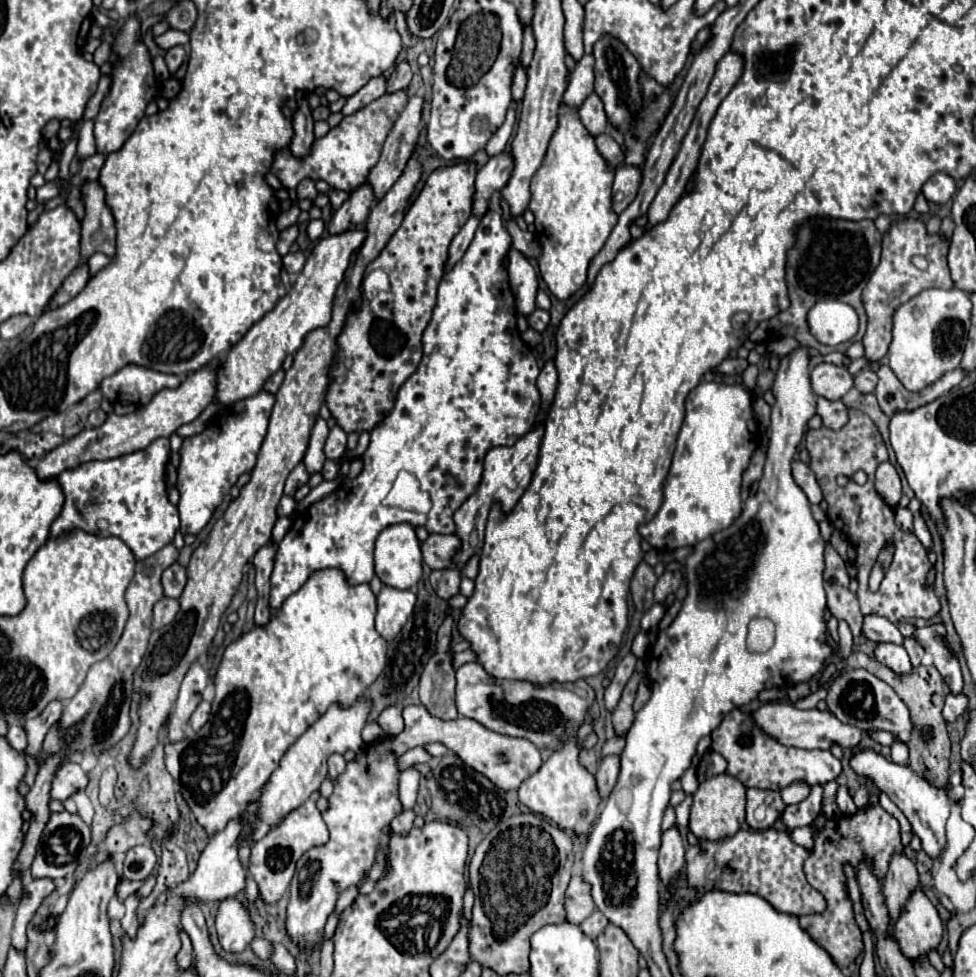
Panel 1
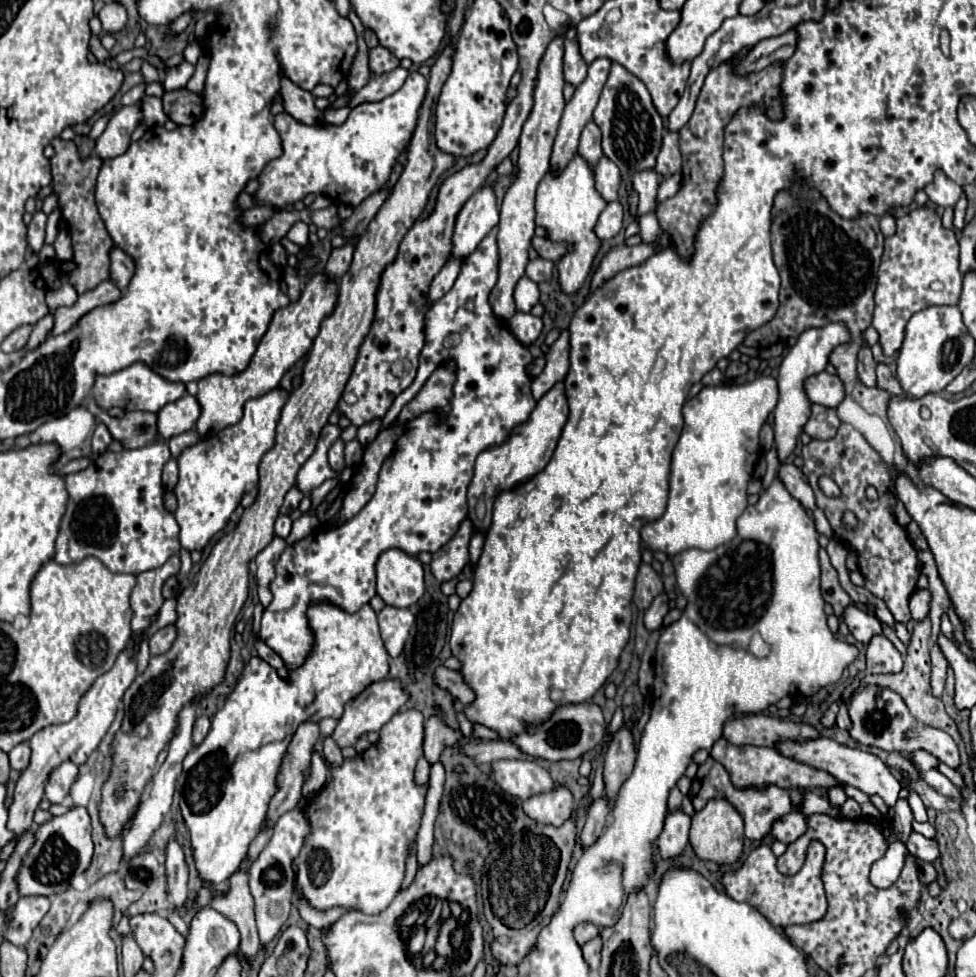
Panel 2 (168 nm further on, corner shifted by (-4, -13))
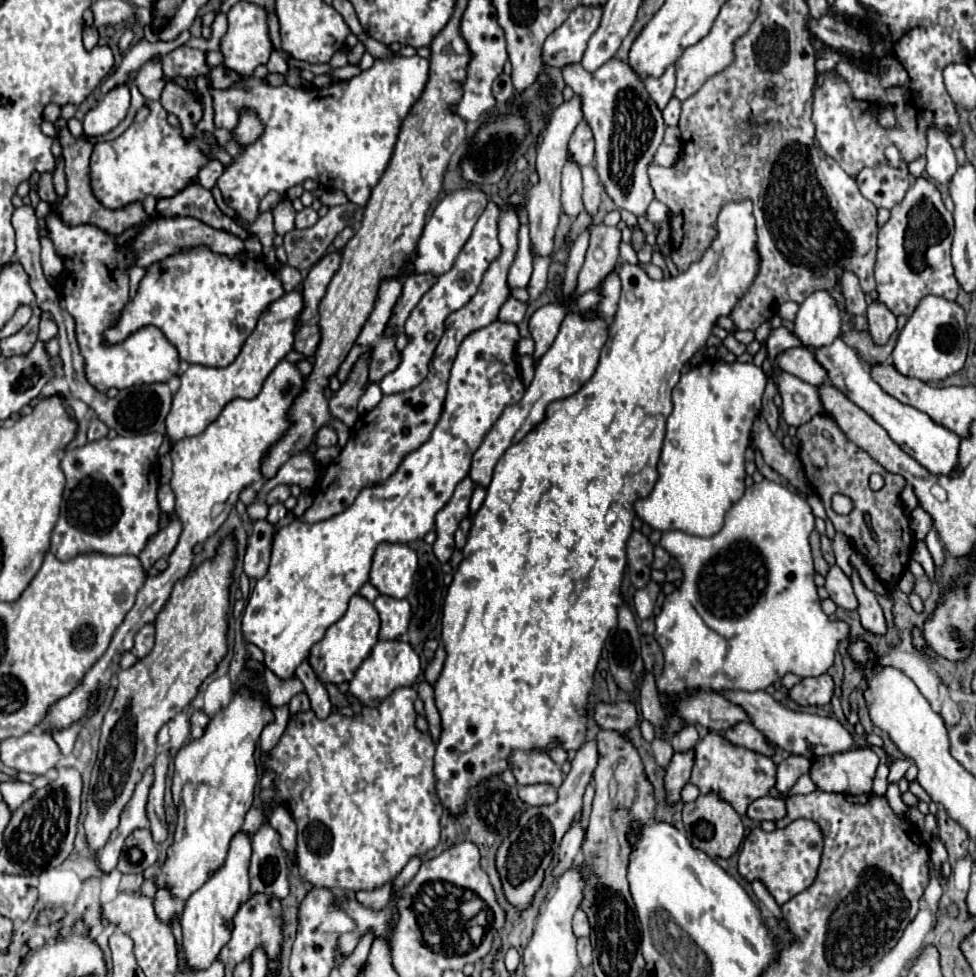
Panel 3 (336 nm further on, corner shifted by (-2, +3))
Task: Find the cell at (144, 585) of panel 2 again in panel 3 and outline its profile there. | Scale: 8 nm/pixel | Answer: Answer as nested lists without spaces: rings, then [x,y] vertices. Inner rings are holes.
[[[172,514],[172,522],[168,528],[160,530],[156,536],[152,536],[146,544],[146,548],[140,552],[138,560],[142,562],[142,568],[144,572],[148,572],[156,560],[160,558],[168,558],[172,554],[172,550],[176,548],[178,544],[178,538],[180,538],[180,532],[182,532],[182,524],[178,522],[178,518]]]

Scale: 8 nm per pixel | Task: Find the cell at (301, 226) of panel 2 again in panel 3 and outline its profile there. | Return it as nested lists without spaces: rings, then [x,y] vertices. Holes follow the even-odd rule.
[[[282,200],[274,210],[274,228],[276,228],[276,234],[286,234],[286,232],[292,232],[294,230],[294,220],[296,220],[296,210],[292,208],[292,202],[290,200]]]

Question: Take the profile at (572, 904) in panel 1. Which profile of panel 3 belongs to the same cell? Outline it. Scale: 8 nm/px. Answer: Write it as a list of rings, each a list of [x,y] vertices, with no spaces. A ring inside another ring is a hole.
[[[578,910],[574,914],[574,934],[576,936],[588,936],[590,934],[590,924],[588,924],[588,918],[586,918],[584,910]]]

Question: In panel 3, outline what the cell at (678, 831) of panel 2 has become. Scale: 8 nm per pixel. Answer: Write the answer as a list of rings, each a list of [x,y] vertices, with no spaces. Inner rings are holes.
[[[686,752],[686,754],[674,754],[670,766],[666,768],[666,776],[664,776],[664,788],[666,788],[666,802],[670,806],[676,806],[682,798],[680,792],[682,788],[688,784],[690,780],[690,770],[694,764],[694,752]]]

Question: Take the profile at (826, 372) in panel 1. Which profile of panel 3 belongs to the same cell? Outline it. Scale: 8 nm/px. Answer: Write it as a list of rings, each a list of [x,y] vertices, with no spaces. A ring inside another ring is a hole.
[[[804,346],[790,348],[776,358],[776,364],[784,372],[798,376],[800,380],[804,380],[816,388],[820,388],[828,380],[828,372],[824,372],[824,366],[816,360],[812,348],[804,348]]]

